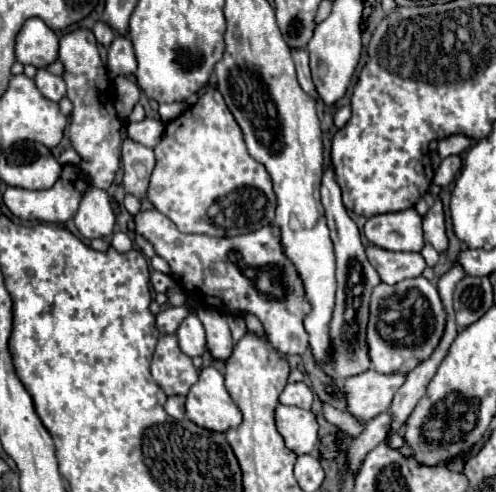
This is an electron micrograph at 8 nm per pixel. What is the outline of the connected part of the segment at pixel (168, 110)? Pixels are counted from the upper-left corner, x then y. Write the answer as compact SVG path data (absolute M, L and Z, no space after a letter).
M160 104L160 108L158 108L158 112L160 112L160 116L162 116L162 122L168 122L168 120L172 120L172 118L176 118L180 112L184 110L184 106L182 104Z

